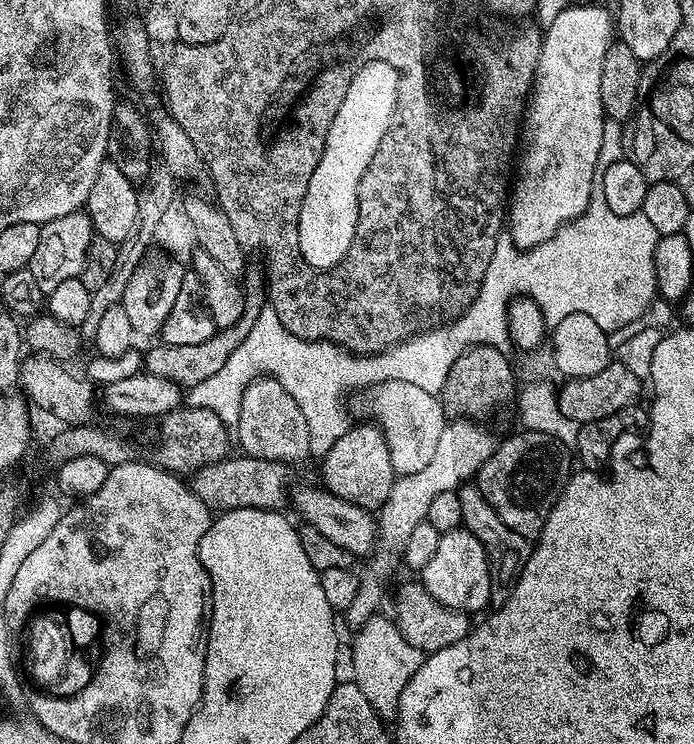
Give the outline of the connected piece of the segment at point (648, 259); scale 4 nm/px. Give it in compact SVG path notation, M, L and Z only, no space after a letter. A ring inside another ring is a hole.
M598 190L593 191L592 198L582 215L564 224L550 239L543 240L530 249L517 248L511 235L502 234L495 243L494 255L490 258L490 264L486 268L486 275L474 302L459 317L455 317L448 328L436 328L425 336L414 334L404 343L396 344L385 352L353 354L344 351L343 348L337 348L335 344L329 344L326 340L303 340L290 334L290 330L282 326L278 314L274 314L274 310L266 306L258 315L250 334L246 335L246 340L234 350L234 354L223 363L223 367L215 371L210 378L190 388L186 396L187 403L194 408L214 410L214 414L218 414L218 418L222 418L224 424L235 425L238 401L246 385L244 368L264 368L260 370L280 382L286 393L298 402L298 407L302 410L309 427L311 455L322 458L330 450L330 446L334 446L334 442L338 442L338 438L342 438L342 434L346 434L350 427L348 408L344 405L348 391L356 392L359 388L368 390L383 384L386 380L397 380L414 382L422 386L422 390L439 394L443 390L450 366L454 366L454 362L467 348L473 348L478 344L494 346L501 350L506 348L505 345L510 342L511 332L510 328L504 328L504 325L509 322L508 308L515 298L527 298L536 302L543 321L552 328L563 318L576 313L591 317L607 333L626 327L630 322L641 319L657 299L658 292L652 289L652 246L660 237L654 226L642 216L612 216L602 204L600 195Z

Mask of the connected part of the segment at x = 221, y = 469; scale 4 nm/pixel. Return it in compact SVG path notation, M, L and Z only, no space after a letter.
M245 454L229 455L210 466L202 466L191 473L190 487L196 497L210 510L227 510L229 508L270 508L283 509L290 496L288 490L287 463L270 461L266 458L247 456Z

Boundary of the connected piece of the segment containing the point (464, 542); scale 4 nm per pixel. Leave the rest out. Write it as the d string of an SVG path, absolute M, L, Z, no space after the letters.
M463 526L443 533L434 558L430 558L422 569L422 583L425 590L444 607L467 614L483 613L489 607L492 595L488 555L482 542L478 542L474 533Z

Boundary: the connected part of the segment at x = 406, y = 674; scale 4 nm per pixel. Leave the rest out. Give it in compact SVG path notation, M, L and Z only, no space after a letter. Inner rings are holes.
M384 614L371 616L367 622L355 631L356 641L352 644L352 674L358 690L366 694L366 702L374 706L374 710L382 718L395 717L398 702L406 682L422 666L425 653L410 646L402 634L395 619L387 620Z

